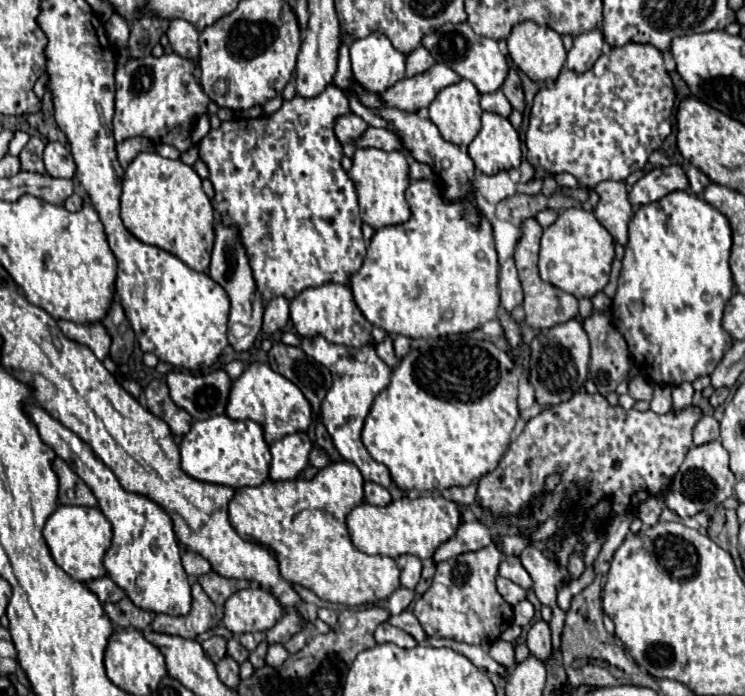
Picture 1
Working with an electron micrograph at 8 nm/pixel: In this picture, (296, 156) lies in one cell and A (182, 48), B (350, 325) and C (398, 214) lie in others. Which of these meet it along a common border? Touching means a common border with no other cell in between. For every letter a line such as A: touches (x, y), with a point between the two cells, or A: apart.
A: apart
B: touches (318, 286)
C: touches (355, 194)

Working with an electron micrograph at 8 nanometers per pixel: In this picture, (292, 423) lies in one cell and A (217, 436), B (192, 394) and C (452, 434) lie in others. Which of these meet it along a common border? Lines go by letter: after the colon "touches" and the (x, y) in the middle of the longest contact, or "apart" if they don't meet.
A: touches (251, 420)
B: touches (227, 397)
C: apart

